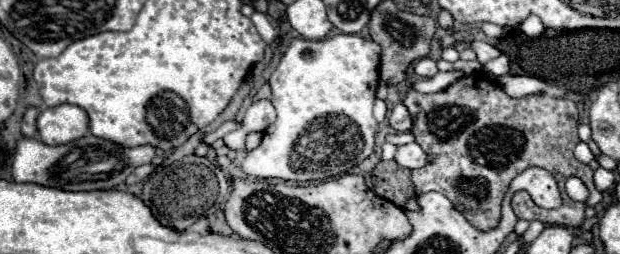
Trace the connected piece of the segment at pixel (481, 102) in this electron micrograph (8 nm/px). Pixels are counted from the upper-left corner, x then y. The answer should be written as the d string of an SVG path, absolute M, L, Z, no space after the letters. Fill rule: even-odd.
M479 74L463 76L441 92L441 106L437 104L431 112L421 110L421 114L413 118L411 134L415 142L427 150L429 162L421 168L421 174L411 170L415 194L407 200L405 210L419 210L417 198L435 190L445 194L453 206L463 206L457 208L459 212L487 212L499 224L501 202L511 180L525 168L541 166L555 174L563 196L563 206L555 210L555 220L543 222L553 226L581 226L585 208L599 204L603 196L593 184L593 170L573 156L575 146L581 142L577 124L579 110L571 100L553 98L549 94L511 98L493 80ZM569 176L579 176L587 184L591 192L589 200L577 204L567 196L565 180Z

